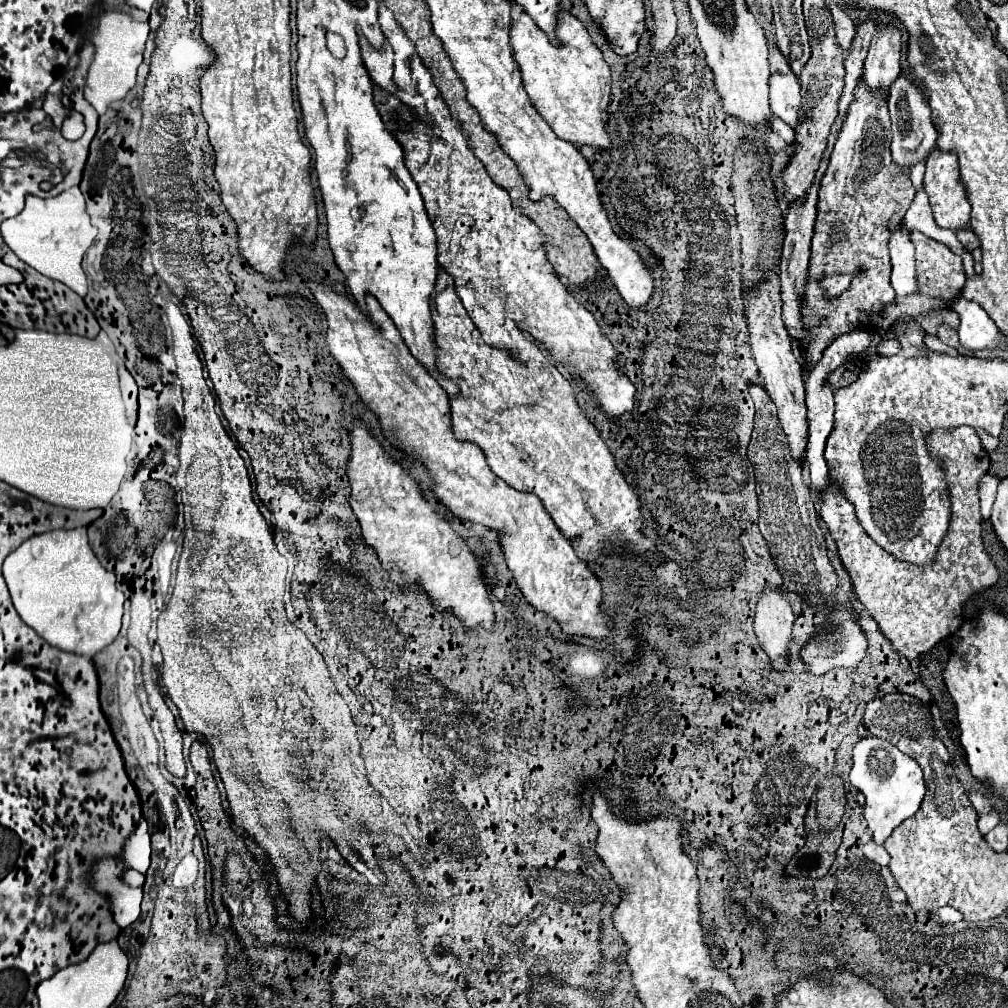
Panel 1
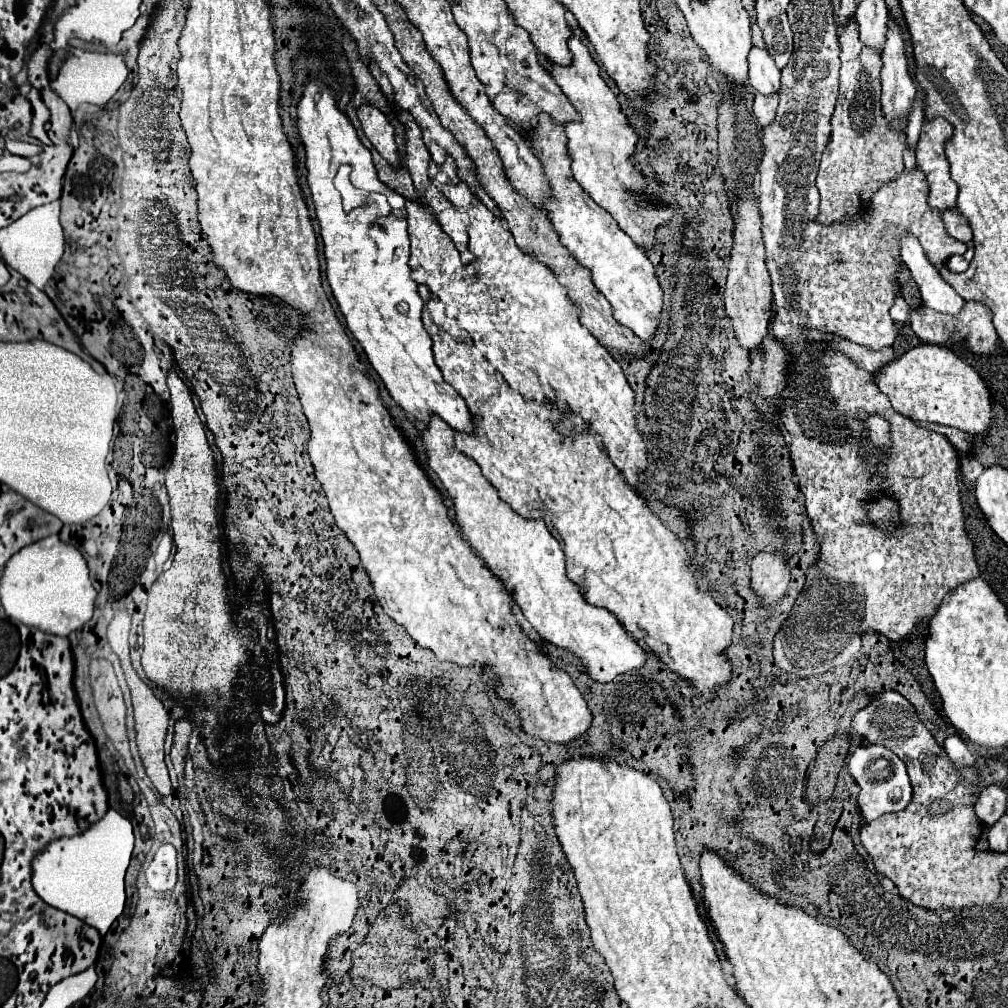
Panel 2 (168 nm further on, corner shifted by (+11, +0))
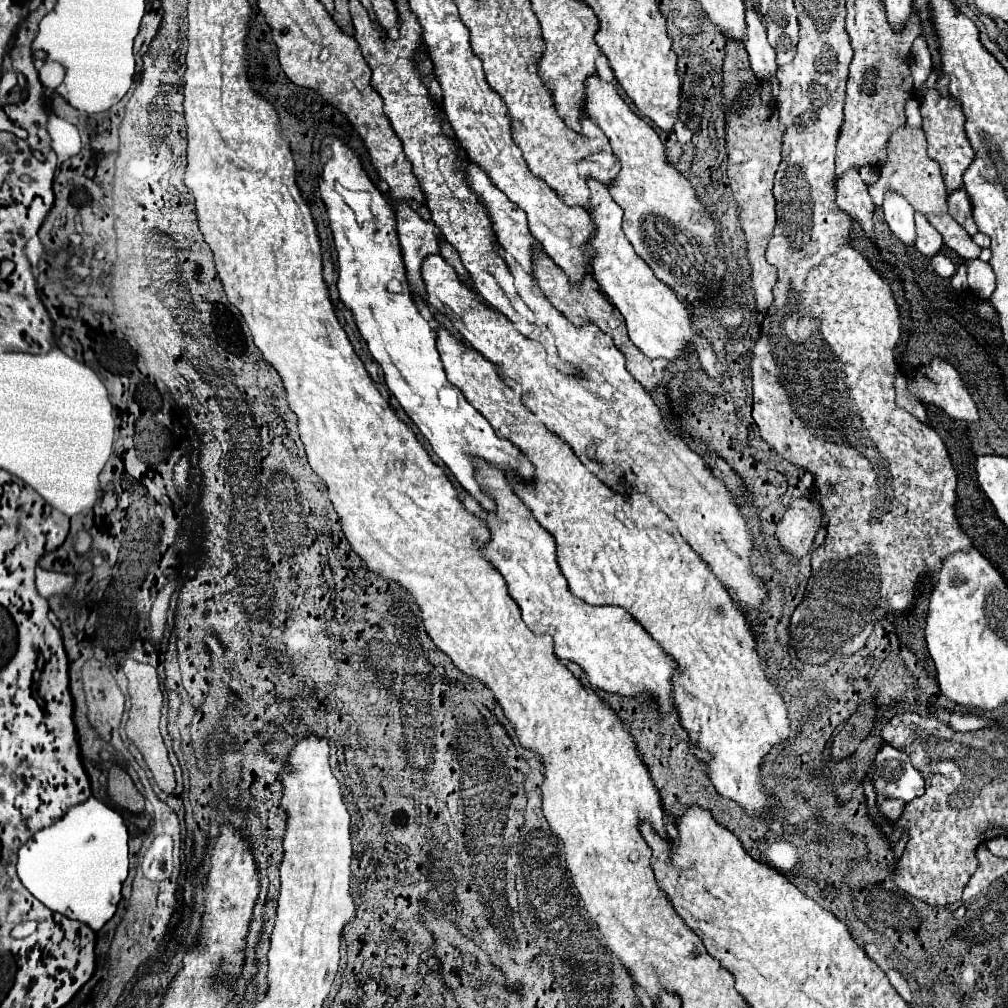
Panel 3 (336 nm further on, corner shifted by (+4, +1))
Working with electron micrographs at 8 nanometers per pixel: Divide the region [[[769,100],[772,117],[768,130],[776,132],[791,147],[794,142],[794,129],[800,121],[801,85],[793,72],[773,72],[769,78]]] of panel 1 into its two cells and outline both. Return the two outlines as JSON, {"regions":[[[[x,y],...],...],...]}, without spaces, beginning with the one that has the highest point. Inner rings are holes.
{"regions":[[[[773,72],[769,78],[772,115],[796,127],[800,121],[801,85],[793,72]]],[[[772,115],[770,123],[768,125],[768,130],[776,132],[776,134],[781,136],[785,143],[791,147],[792,142],[794,142],[794,127],[790,127],[787,122],[781,121],[777,116]]]]}

